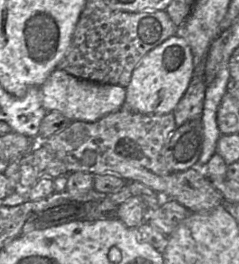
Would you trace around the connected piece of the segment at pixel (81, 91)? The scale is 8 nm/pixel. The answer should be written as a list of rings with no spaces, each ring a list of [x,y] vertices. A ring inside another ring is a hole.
[[[55,69],[40,86],[41,102],[47,111],[58,111],[70,121],[95,122],[107,114],[121,110],[126,100],[126,88],[112,84],[98,84]]]

